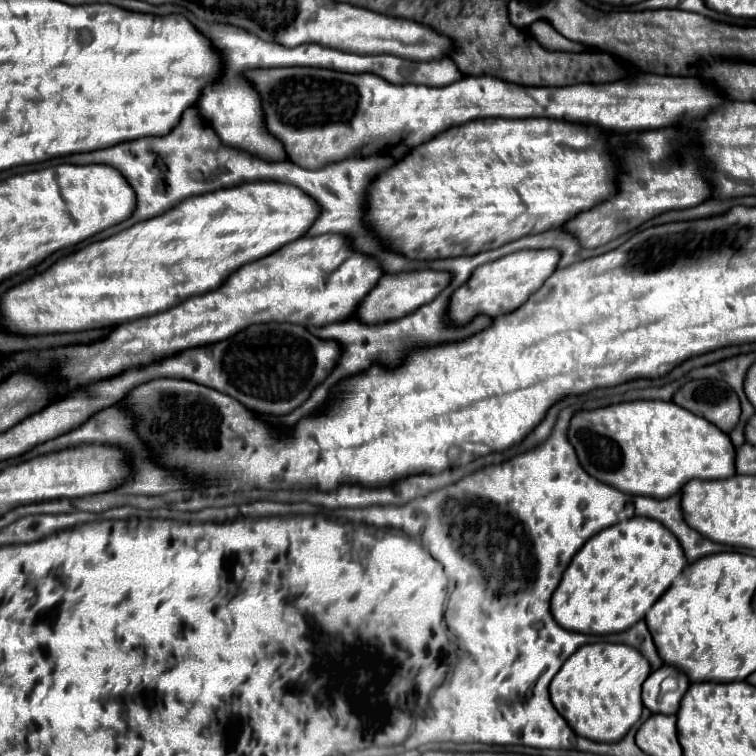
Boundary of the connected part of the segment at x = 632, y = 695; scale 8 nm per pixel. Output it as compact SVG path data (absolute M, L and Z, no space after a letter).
M590 643L572 653L550 683L558 713L582 737L602 743L620 741L642 713L642 683L650 675L648 659L622 643Z

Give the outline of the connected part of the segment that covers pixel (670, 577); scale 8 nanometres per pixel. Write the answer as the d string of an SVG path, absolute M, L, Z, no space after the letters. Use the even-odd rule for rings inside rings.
M632 517L590 537L574 555L552 595L552 615L564 629L578 633L618 633L640 619L686 567L678 539L658 521Z

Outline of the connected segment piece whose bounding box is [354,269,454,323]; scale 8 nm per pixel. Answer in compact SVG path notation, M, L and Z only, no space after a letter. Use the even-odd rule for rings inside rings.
M432 269L408 271L408 273L386 273L386 275L382 275L382 283L378 283L378 287L374 287L374 291L370 291L370 299L366 299L366 303L362 303L362 311L358 311L358 315L354 315L354 317L358 317L364 323L384 323L390 319L404 317L410 311L416 311L420 305L430 303L442 289L446 289L450 285L452 279L454 279L454 275L450 275L448 271L432 271Z

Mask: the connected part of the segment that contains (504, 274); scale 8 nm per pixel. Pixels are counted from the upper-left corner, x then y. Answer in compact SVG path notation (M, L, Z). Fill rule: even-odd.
M522 249L510 253L494 263L486 263L474 271L468 283L464 283L450 301L450 319L456 323L470 321L476 313L486 313L496 317L500 313L510 313L520 307L532 293L536 293L544 281L558 269L560 251L558 249Z

